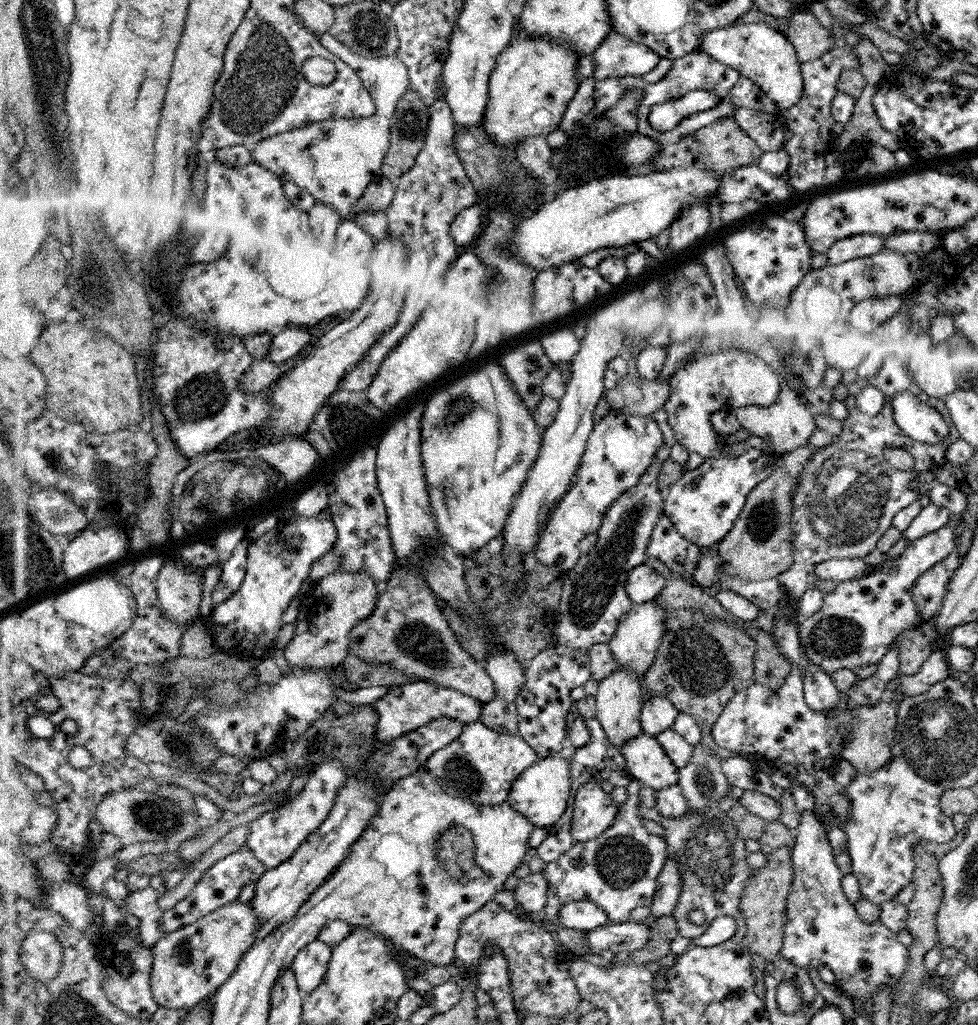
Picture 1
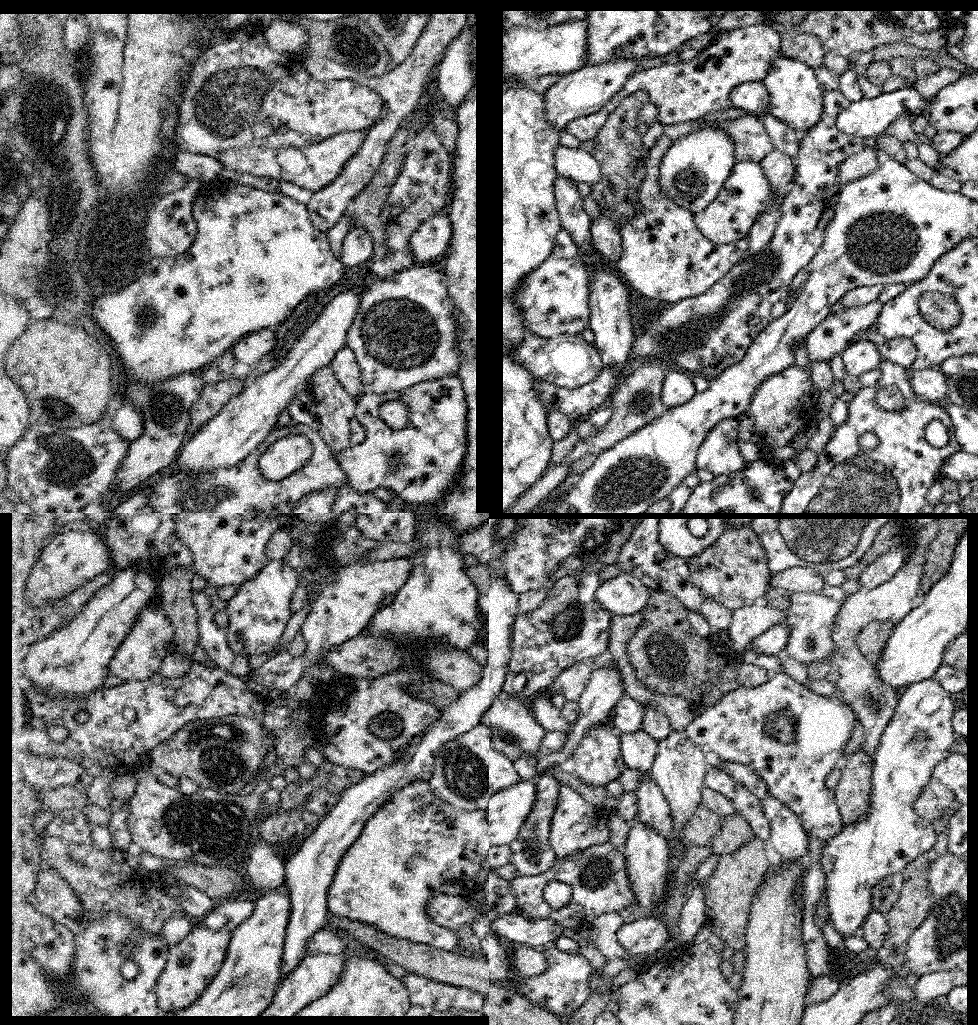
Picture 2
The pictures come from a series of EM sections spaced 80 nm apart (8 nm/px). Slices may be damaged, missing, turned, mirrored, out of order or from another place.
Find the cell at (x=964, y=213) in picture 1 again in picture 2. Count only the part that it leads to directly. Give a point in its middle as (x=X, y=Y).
(x=890, y=228)

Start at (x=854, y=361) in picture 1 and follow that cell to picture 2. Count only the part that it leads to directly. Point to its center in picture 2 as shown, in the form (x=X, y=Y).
(x=860, y=358)

